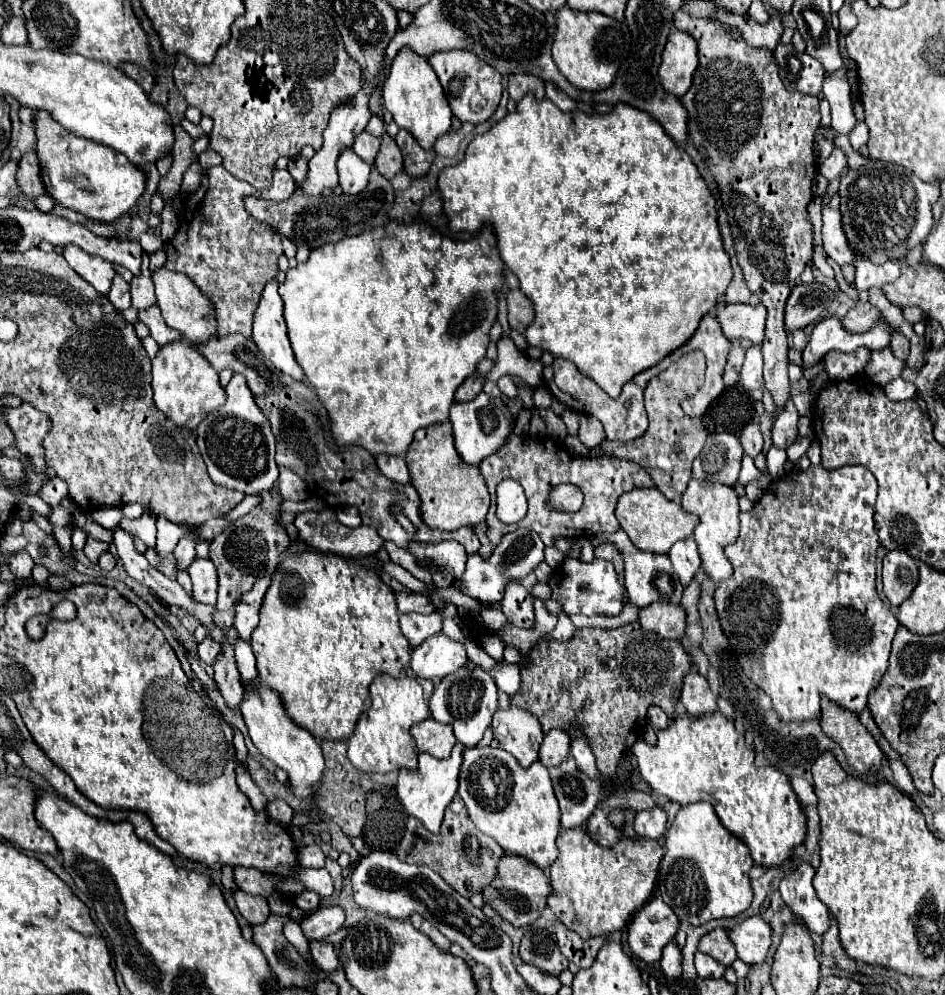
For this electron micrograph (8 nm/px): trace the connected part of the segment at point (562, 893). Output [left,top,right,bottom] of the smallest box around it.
[547,813,663,939]

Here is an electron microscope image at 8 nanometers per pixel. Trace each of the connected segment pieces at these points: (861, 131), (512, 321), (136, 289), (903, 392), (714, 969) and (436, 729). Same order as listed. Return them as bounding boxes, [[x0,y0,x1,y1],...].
[[849,123,869,151],[507,289,535,333],[131,255,157,311],[883,379,916,401],[695,951,725,979],[409,717,457,759]]

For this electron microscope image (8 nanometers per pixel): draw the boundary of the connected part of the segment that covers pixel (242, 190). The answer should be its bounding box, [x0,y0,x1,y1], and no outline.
[165,165,295,339]

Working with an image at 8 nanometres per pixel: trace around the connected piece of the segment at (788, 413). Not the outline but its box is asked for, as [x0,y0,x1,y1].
[771,399,799,449]

